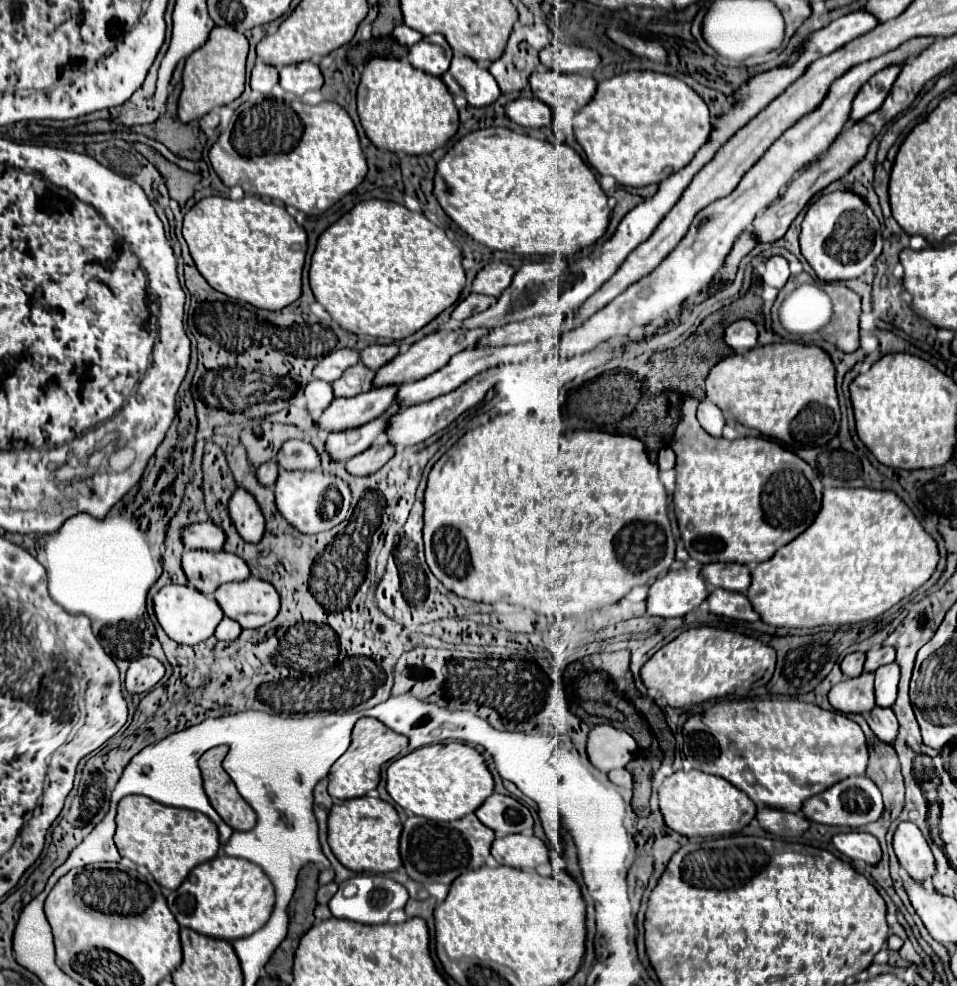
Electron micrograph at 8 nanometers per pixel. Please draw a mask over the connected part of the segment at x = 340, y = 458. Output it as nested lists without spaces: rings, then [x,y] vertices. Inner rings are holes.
[[[377,418],[377,420],[369,422],[369,424],[363,424],[361,428],[331,432],[327,436],[327,440],[325,440],[325,452],[329,454],[329,458],[333,462],[347,462],[355,454],[359,454],[361,450],[371,446],[371,442],[377,436],[383,434],[385,422],[387,422],[385,418]]]

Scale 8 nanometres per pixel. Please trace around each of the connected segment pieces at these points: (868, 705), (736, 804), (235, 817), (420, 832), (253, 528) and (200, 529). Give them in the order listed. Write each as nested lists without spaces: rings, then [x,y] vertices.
[[[863,672],[859,678],[851,678],[835,684],[829,692],[829,702],[835,710],[843,714],[871,712],[875,706],[873,674]]]
[[[679,770],[679,772],[673,772],[669,778],[665,778],[659,788],[659,808],[665,818],[665,824],[671,830],[675,830],[683,836],[689,836],[689,838],[693,838],[693,836],[701,836],[701,838],[725,836],[725,834],[741,832],[757,814],[755,804],[741,790],[737,790],[731,782],[725,782],[723,778],[717,778],[717,776],[709,776],[701,770]]]
[[[215,746],[199,758],[203,788],[207,792],[211,806],[225,820],[225,824],[229,824],[233,830],[251,830],[255,826],[255,812],[241,798],[233,780],[221,766],[227,752],[227,746]]]
[[[475,814],[459,818],[457,822],[433,822],[421,816],[409,816],[401,834],[401,862],[407,876],[419,884],[451,884],[457,876],[481,868],[489,856],[495,832],[479,822]]]
[[[237,488],[235,494],[229,500],[229,516],[233,526],[237,528],[237,532],[241,534],[241,538],[245,542],[259,542],[263,538],[265,532],[265,518],[255,502],[255,498]]]
[[[197,522],[181,530],[181,540],[185,548],[221,550],[225,542],[225,534],[219,526],[213,526],[211,522]]]

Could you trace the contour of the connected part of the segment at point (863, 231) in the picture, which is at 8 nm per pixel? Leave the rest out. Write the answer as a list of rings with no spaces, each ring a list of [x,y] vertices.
[[[845,190],[823,194],[809,206],[799,240],[805,260],[823,282],[857,278],[871,268],[881,254],[881,230],[877,216],[863,198]]]

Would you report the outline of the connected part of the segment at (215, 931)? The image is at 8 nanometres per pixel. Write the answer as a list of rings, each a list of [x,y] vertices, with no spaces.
[[[217,856],[189,872],[185,882],[173,892],[169,910],[173,912],[179,926],[191,928],[209,938],[231,942],[251,936],[263,928],[271,916],[273,904],[273,884],[257,864],[233,856]]]

